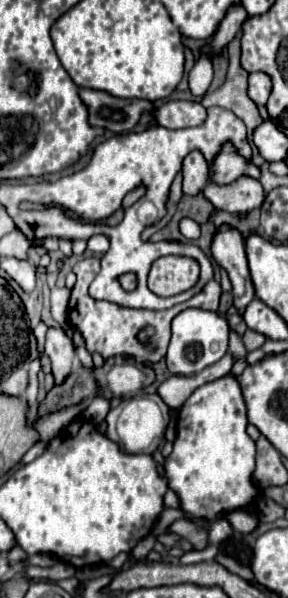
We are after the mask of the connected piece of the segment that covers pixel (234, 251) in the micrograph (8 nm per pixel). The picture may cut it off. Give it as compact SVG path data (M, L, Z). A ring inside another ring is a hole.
M228 224L218 226L214 236L212 236L210 252L212 252L214 260L228 272L230 282L232 282L234 306L242 314L244 308L254 298L254 288L252 288L250 272L248 272L242 234L236 228L228 226Z

